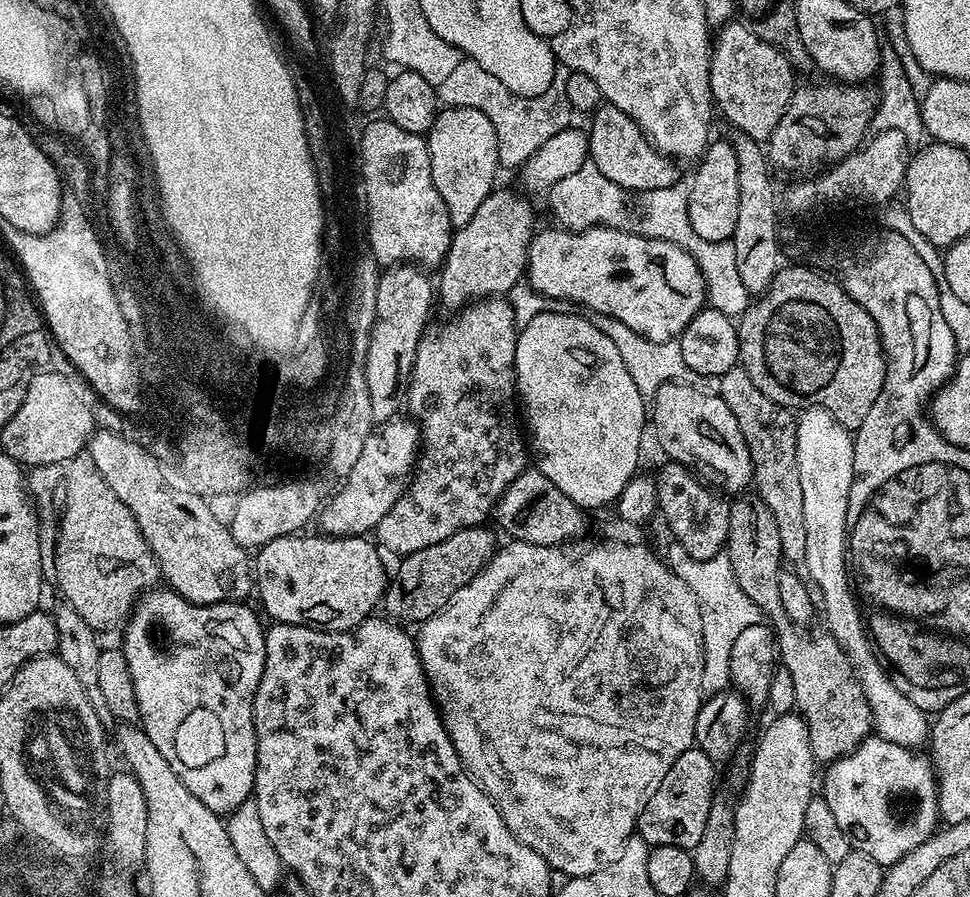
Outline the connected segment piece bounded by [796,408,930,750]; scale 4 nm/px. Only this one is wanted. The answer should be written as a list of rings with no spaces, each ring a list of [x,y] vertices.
[[[806,408],[796,416],[796,450],[798,473],[802,482],[802,509],[805,515],[806,526],[806,556],[802,565],[807,579],[818,582],[818,590],[822,590],[822,620],[828,623],[827,631],[842,646],[842,650],[848,655],[852,669],[860,680],[866,702],[872,711],[872,726],[875,735],[881,736],[886,742],[894,742],[903,748],[919,749],[920,743],[927,741],[930,736],[929,717],[886,674],[884,664],[878,655],[869,633],[866,631],[866,620],[862,615],[861,605],[858,603],[854,584],[848,581],[848,560],[850,564],[850,530],[846,526],[846,510],[852,493],[852,482],[856,479],[854,470],[854,436],[849,429],[841,426],[830,412],[824,408]]]

